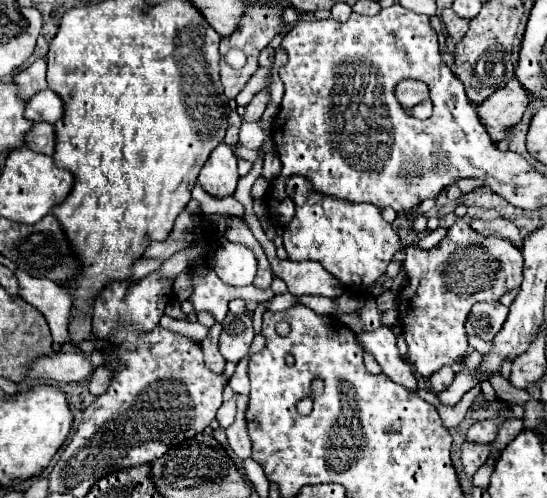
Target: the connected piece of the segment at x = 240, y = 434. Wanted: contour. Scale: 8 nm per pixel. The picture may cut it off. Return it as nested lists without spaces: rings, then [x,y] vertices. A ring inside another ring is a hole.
[[[237,394],[237,415],[235,421],[225,429],[231,449],[242,460],[250,458],[252,453],[252,443],[248,435],[245,418],[248,402],[248,395]]]

